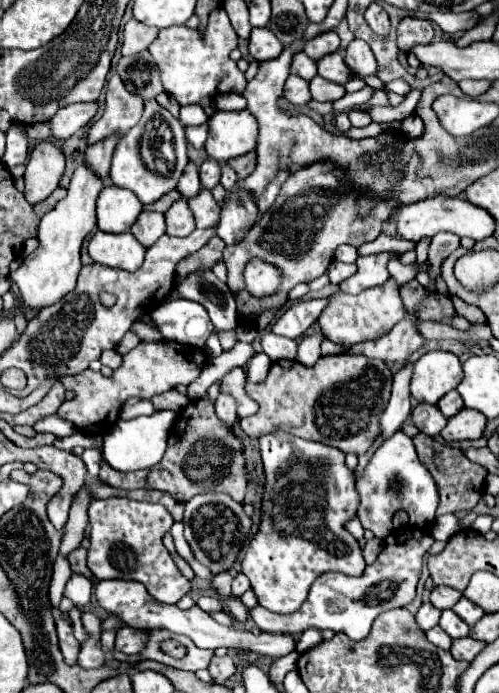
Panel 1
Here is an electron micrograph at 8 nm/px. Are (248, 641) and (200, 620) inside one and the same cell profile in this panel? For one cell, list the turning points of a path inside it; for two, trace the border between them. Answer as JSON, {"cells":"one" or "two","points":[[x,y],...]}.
{"cells":"one","points":[[224,633]]}

